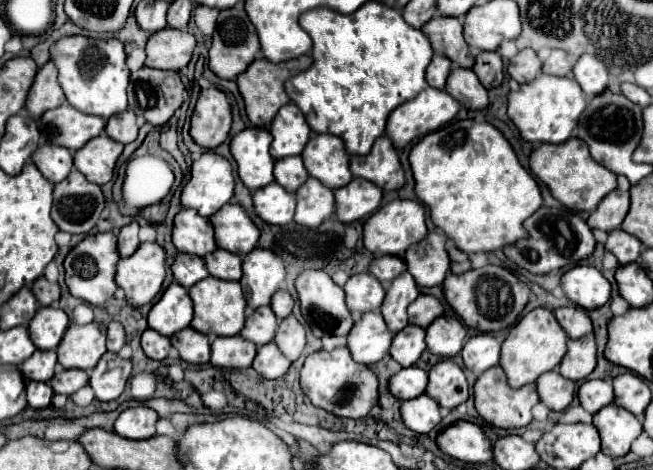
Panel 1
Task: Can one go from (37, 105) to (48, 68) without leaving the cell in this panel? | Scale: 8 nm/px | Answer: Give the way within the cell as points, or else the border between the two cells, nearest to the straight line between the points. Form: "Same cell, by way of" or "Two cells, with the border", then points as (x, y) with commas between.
Same cell, by way of (40, 87)

